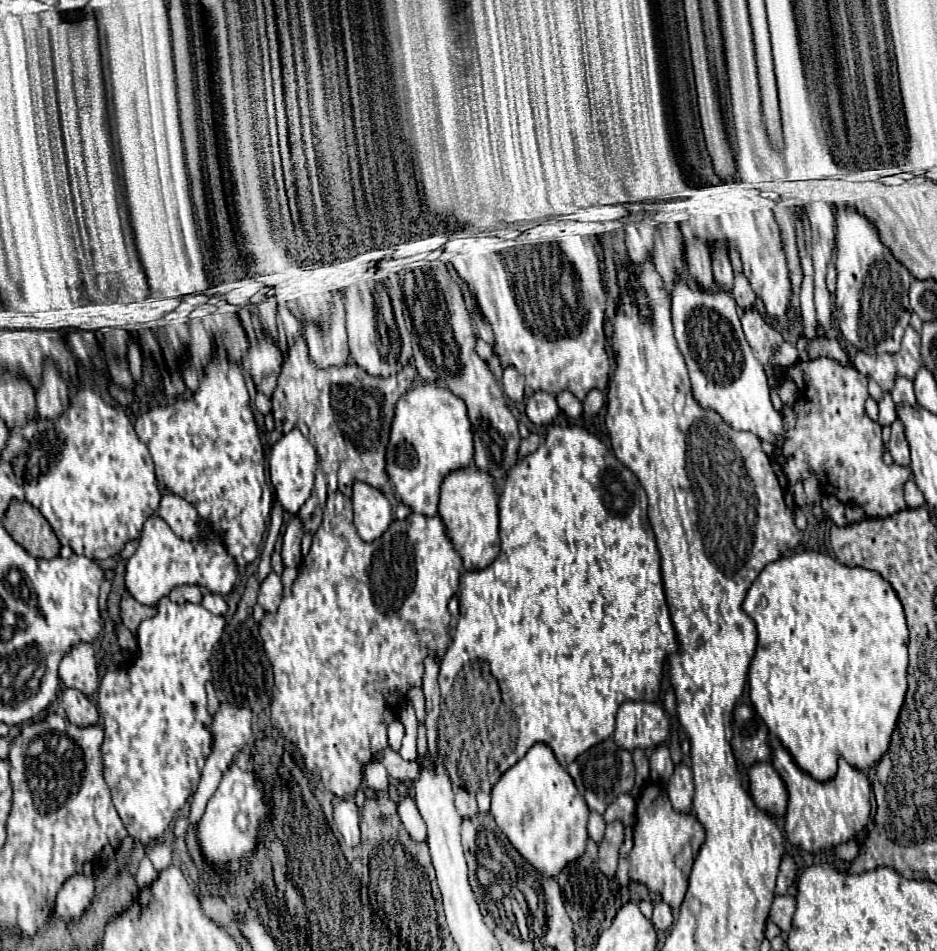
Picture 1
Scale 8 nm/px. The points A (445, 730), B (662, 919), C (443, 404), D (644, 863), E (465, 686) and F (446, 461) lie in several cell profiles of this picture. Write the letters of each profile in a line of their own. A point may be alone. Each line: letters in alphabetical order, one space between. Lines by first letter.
A E
B
C F
D

